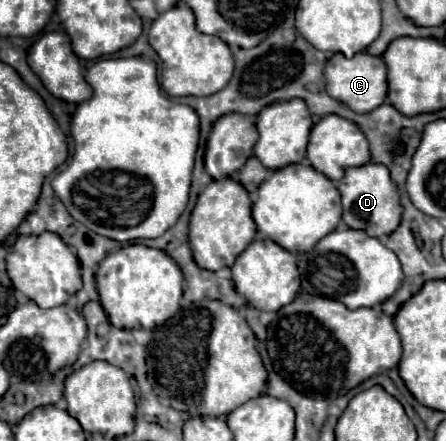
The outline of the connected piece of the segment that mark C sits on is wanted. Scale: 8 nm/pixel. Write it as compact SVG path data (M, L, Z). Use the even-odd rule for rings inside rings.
M336 53L328 59L324 67L326 77L326 91L330 97L346 103L356 113L370 113L386 99L386 65L382 57L372 57L368 53L356 53L352 59L346 59L342 53Z

